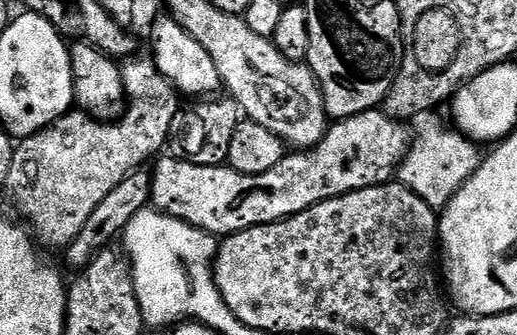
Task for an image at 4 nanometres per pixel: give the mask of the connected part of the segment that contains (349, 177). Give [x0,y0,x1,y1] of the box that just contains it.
[150,108,411,236]

